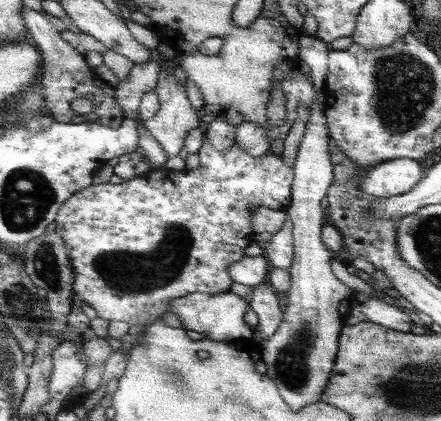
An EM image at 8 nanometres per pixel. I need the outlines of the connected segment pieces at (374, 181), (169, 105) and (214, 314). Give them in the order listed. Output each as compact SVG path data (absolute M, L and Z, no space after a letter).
M397 158L370 167L359 190L378 198L390 198L406 194L419 184L423 176L424 168L418 161Z
M162 58L159 61L163 64L163 69L160 71L158 84L154 90L159 98L159 110L148 122L144 122L144 126L146 126L148 133L160 143L161 149L164 150L169 159L177 156L182 150L186 138L185 134L202 124L198 110L190 105L186 90L178 86L178 81L176 81L172 71L165 68L167 62Z
M228 290L218 294L196 292L182 298L175 298L169 304L169 311L178 316L182 327L202 334L208 341L227 343L229 340L243 339L251 343L254 329L248 326L244 318L248 307L248 298L242 298Z

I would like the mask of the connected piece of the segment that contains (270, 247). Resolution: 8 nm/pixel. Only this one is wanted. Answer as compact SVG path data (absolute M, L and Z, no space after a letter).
M287 216L278 232L271 234L268 242L261 241L260 245L271 268L289 269L294 259L293 224L290 218Z

